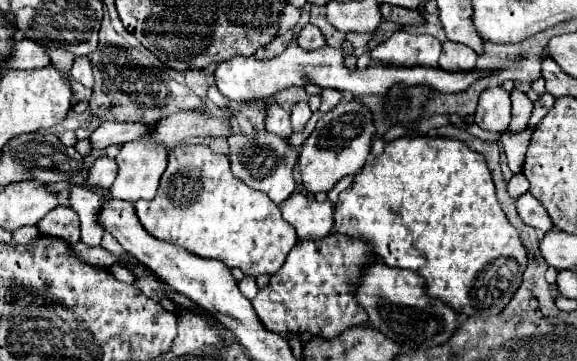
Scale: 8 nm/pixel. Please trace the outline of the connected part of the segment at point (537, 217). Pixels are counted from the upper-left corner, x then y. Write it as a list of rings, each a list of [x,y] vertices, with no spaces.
[[[532,194],[520,196],[520,198],[516,200],[516,208],[518,208],[520,218],[522,218],[528,226],[532,226],[532,228],[536,228],[536,230],[540,230],[540,232],[544,232],[544,234],[554,228],[554,224],[552,224],[552,220],[550,220],[550,216],[546,214],[544,206],[542,206]]]

